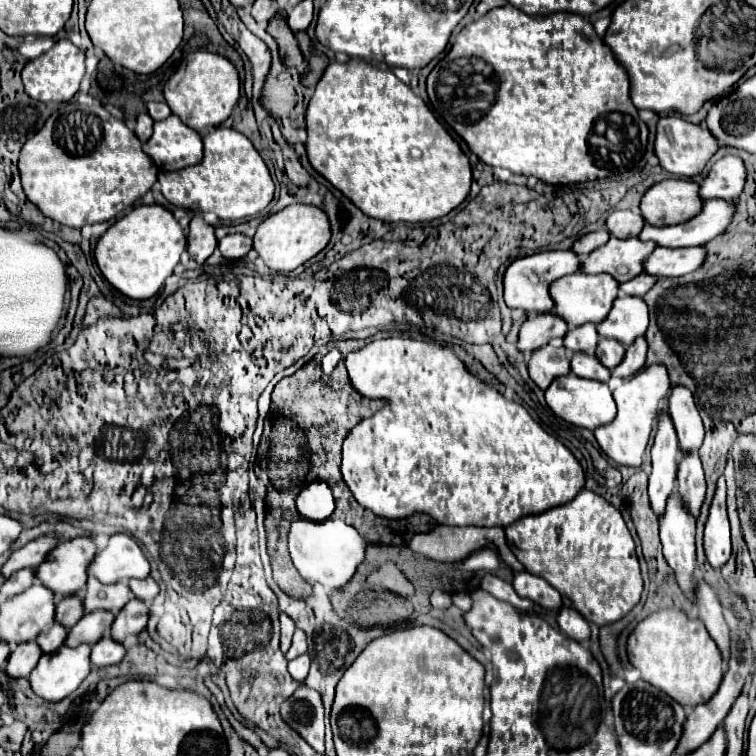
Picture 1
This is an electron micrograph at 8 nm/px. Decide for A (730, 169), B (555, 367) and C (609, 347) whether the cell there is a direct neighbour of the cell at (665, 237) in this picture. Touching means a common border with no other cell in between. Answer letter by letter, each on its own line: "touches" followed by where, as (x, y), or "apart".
A: touches (720, 198)
B: apart
C: apart

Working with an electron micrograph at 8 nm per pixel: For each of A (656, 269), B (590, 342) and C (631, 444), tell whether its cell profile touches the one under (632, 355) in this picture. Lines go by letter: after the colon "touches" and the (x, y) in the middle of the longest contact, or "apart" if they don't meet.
A: apart
B: apart
C: touches (630, 376)

